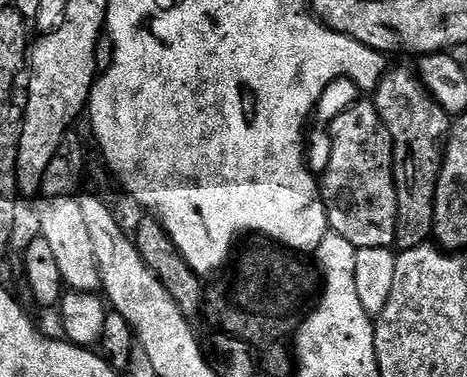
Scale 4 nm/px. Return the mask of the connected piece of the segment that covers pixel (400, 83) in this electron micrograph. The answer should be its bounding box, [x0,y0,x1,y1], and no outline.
[374,69,450,251]

